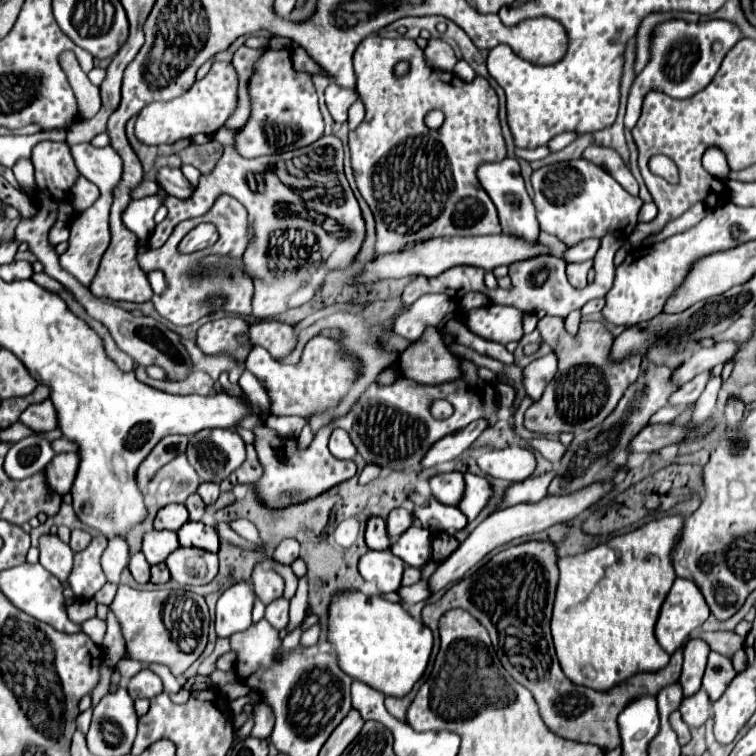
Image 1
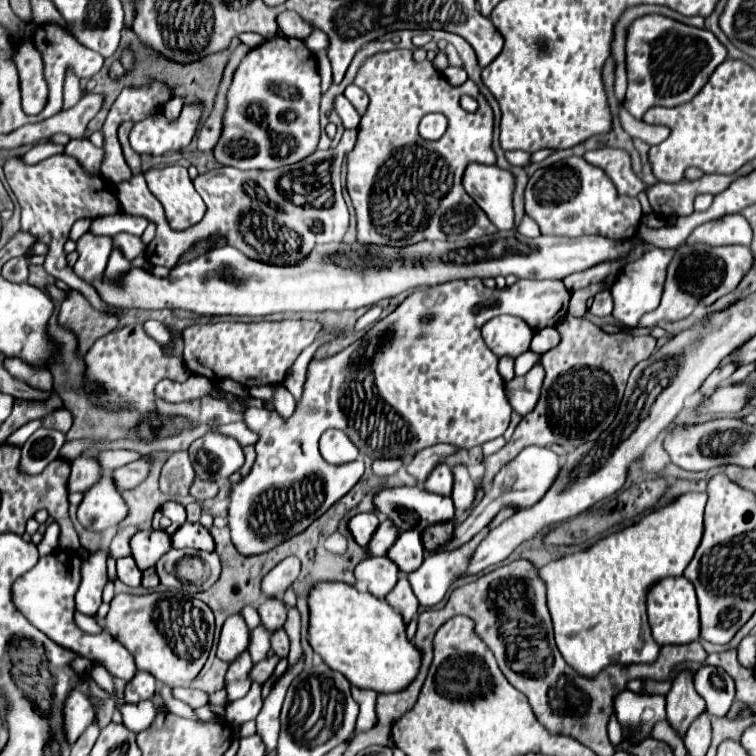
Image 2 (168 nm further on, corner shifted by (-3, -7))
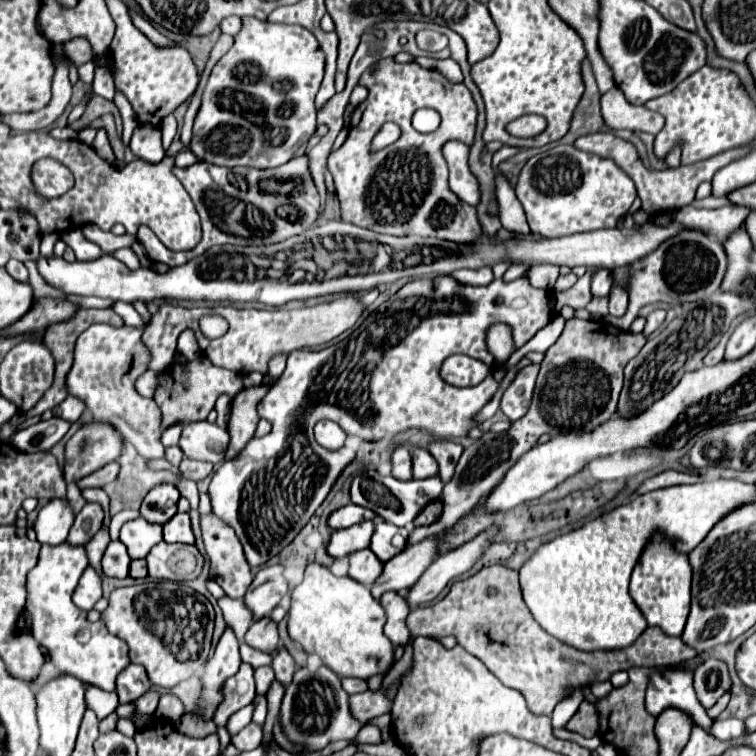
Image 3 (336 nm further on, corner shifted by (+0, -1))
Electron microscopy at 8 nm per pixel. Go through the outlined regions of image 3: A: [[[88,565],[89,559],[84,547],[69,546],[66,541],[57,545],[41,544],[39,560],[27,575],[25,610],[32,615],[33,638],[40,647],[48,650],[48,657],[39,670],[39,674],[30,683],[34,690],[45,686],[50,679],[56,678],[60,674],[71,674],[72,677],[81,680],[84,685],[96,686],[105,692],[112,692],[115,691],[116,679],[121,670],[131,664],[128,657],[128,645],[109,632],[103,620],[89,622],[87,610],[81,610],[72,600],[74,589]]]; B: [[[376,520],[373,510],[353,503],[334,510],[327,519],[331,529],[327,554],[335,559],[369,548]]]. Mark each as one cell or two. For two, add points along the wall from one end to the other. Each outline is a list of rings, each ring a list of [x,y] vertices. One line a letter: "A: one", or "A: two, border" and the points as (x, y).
A: one
B: two, border (374, 521), (372, 519), (362, 520), (345, 528), (331, 530)

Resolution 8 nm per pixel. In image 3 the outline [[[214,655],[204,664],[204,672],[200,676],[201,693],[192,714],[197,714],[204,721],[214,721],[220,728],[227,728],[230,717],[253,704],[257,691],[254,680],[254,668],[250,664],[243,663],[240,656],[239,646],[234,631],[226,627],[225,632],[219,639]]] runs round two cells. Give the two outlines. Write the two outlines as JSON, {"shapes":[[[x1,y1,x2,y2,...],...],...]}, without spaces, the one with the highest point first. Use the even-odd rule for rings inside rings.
{"shapes":[[[226,627,219,640,214,655,204,664,204,672,200,676,201,693,191,711,204,721,213,721,223,699,222,688,226,680,237,674,243,663,239,651,241,644,230,627]],[[242,663,238,673,226,680,222,688,222,702,213,716,218,727,227,728,230,717,235,712,253,704,257,696,254,670,250,664]]]}

